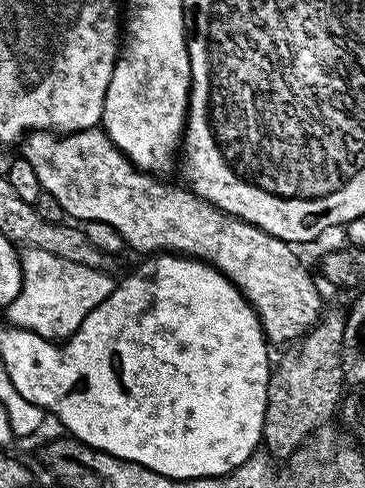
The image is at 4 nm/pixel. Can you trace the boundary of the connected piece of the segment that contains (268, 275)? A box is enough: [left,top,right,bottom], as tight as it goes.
[20,127,323,345]

